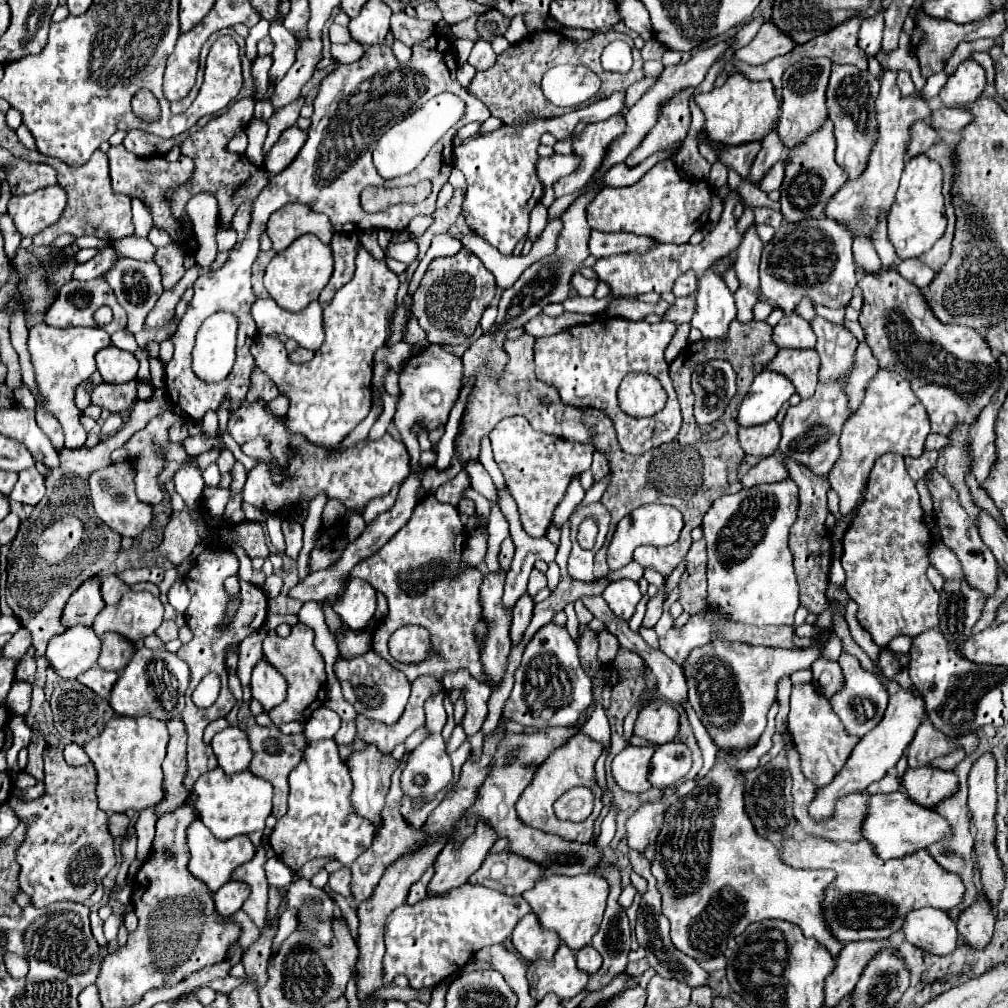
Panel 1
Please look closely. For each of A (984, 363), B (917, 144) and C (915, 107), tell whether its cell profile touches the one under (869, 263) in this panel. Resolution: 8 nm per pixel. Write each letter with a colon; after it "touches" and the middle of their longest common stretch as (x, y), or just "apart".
A: touches (870, 271)
B: apart
C: touches (862, 235)

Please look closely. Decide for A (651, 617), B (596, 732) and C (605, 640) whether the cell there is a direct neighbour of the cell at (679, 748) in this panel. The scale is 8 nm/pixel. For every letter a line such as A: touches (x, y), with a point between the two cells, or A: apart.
A: apart
B: apart
C: apart

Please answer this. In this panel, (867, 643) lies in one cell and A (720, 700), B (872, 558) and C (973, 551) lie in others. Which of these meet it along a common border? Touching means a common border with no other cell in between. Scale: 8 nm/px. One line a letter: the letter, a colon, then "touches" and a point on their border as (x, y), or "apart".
A: touches (846, 608)
B: touches (862, 626)
C: apart

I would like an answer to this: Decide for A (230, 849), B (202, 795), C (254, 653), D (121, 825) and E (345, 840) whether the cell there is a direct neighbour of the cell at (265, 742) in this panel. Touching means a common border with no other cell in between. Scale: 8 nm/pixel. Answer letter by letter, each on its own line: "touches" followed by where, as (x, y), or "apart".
A: apart
B: touches (269, 785)
C: apart
D: apart
E: touches (288, 781)

